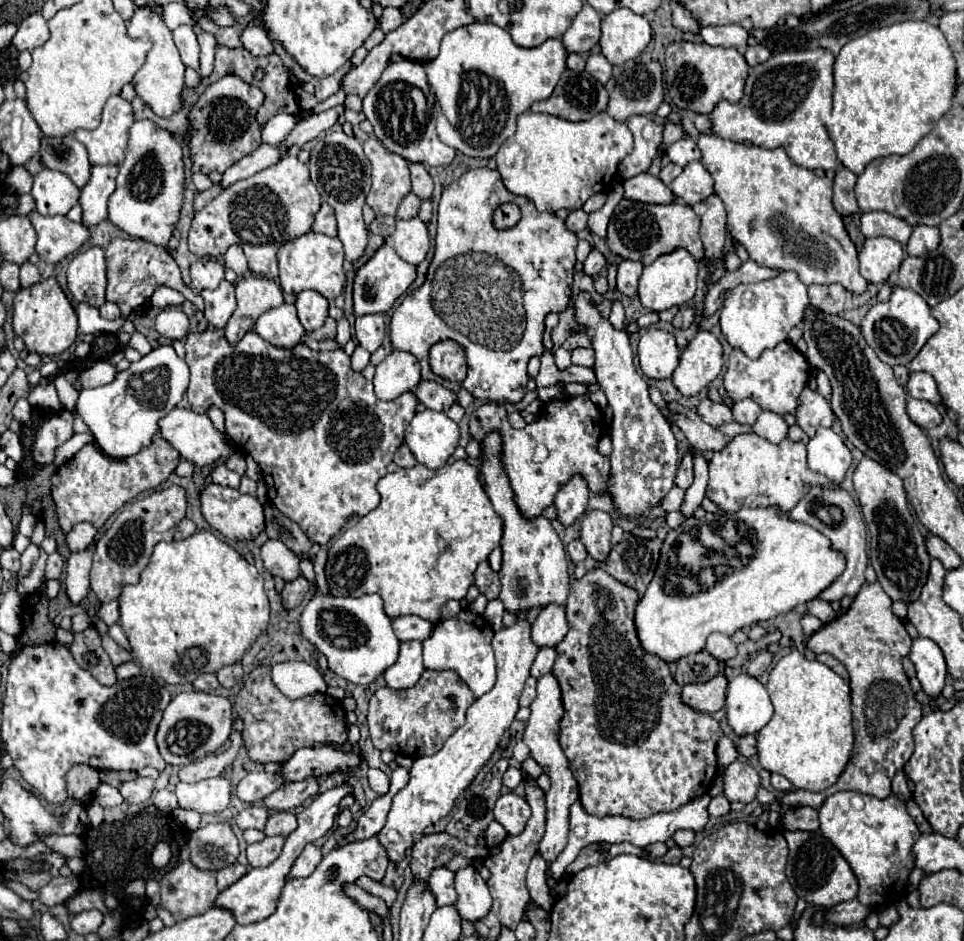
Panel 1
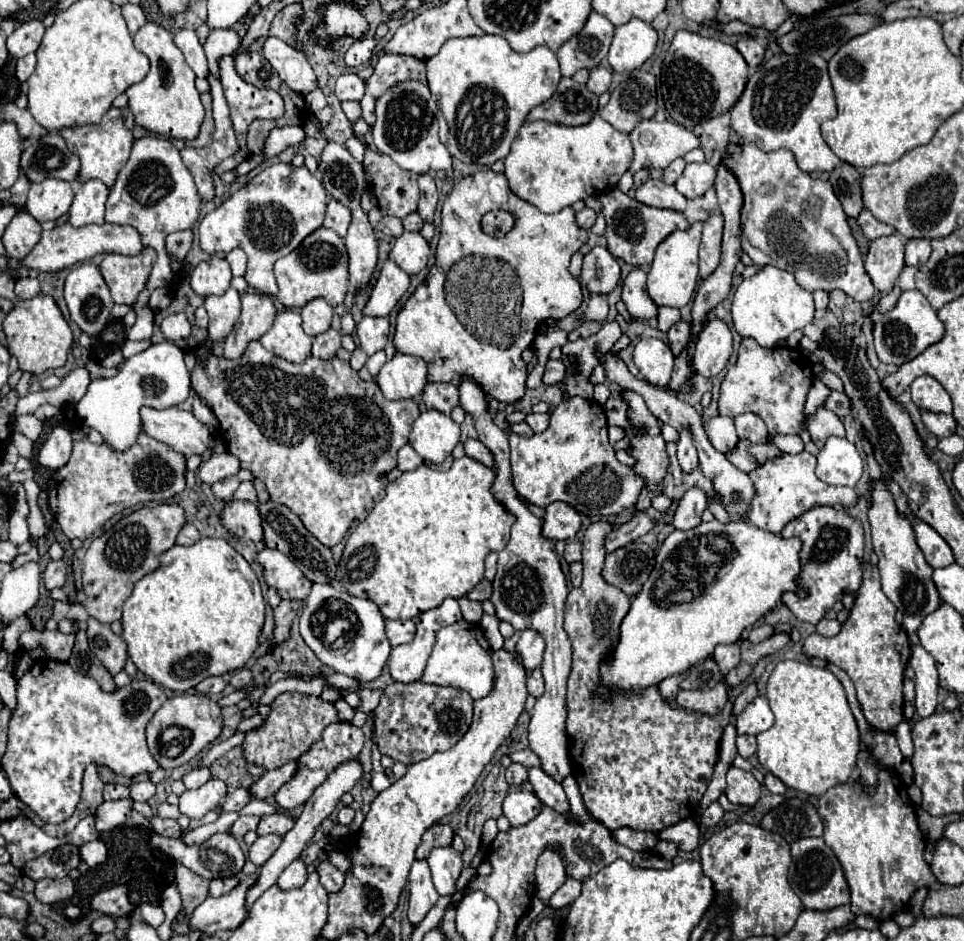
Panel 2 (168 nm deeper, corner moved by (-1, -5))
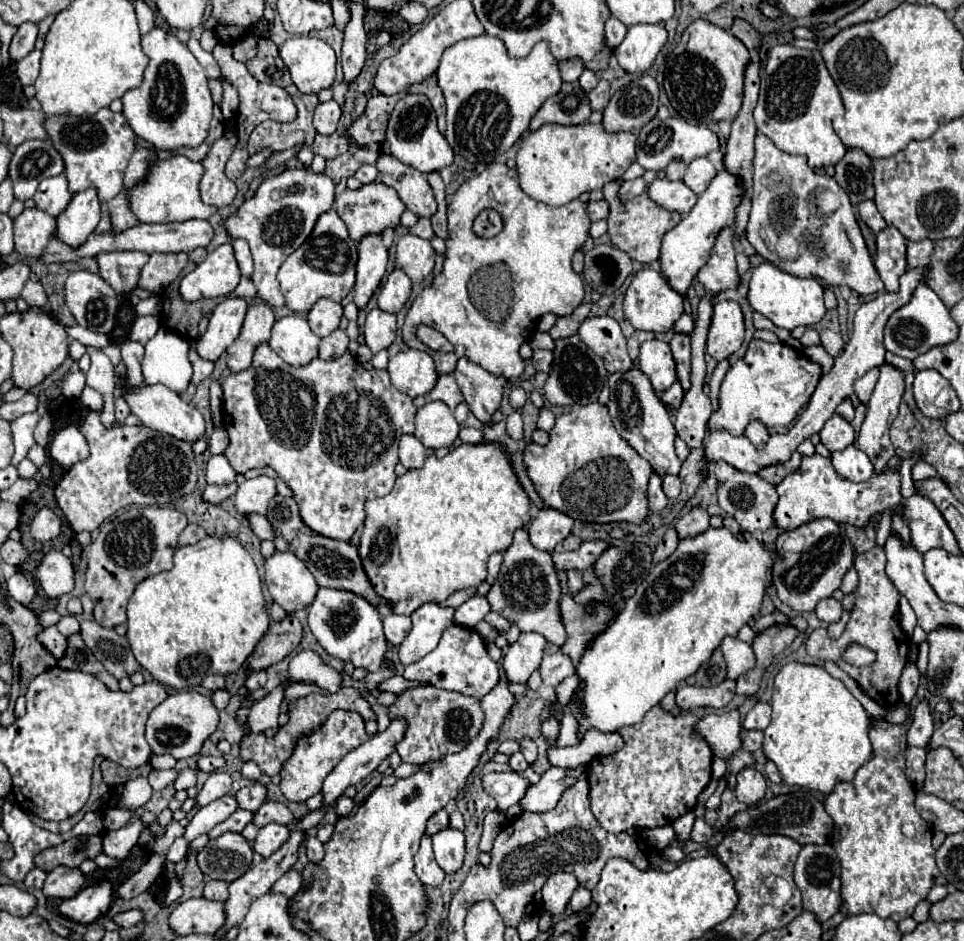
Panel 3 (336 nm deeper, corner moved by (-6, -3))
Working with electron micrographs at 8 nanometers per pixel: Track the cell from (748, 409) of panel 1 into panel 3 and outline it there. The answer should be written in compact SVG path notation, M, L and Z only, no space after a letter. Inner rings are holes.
M756 419L748 423L748 427L746 427L744 435L746 435L746 437L748 437L756 447L764 447L764 445L766 445L766 441L768 441L768 437L770 437L770 433L768 433L766 425L764 425L762 421L756 421Z

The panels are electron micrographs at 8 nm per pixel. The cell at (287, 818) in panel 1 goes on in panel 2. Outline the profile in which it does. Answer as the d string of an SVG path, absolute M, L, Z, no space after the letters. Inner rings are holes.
M275 813L275 815L263 815L257 825L257 835L285 835L293 827L293 821L285 813Z

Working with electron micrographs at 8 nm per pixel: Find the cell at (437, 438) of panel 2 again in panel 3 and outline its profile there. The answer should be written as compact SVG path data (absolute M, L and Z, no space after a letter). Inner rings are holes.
M428 401L416 413L416 431L414 437L426 449L450 447L460 433L460 425L454 419L452 411L440 401Z

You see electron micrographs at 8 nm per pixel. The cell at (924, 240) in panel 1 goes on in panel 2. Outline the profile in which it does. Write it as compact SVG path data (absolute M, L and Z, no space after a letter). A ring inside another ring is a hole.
M909 239L905 243L905 265L923 265L931 255L931 243L927 239Z

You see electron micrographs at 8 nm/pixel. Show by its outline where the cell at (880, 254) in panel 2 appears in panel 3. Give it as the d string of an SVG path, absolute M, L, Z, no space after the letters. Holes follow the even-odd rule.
M888 225L876 235L874 265L884 281L886 291L896 291L900 275L906 271L906 239L896 227Z

